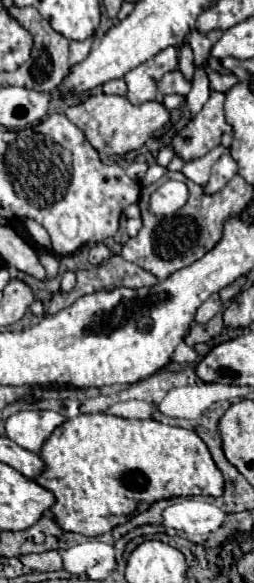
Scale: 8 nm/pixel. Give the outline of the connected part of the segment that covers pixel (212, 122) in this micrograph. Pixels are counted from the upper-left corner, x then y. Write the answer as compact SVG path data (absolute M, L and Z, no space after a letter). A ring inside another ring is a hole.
M211 93L203 109L169 141L169 147L185 163L203 157L213 147L221 145L223 133L231 131L223 115L223 99L223 93Z

